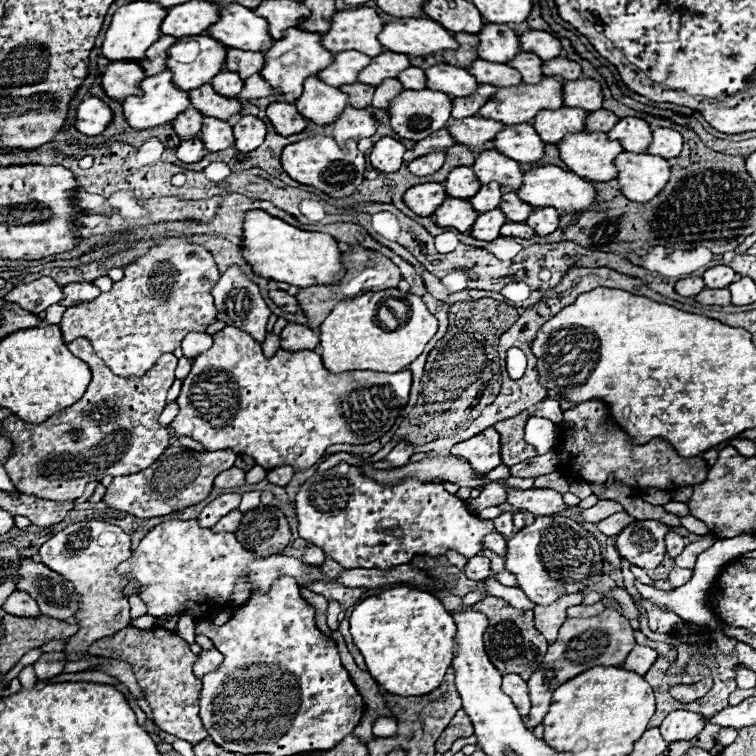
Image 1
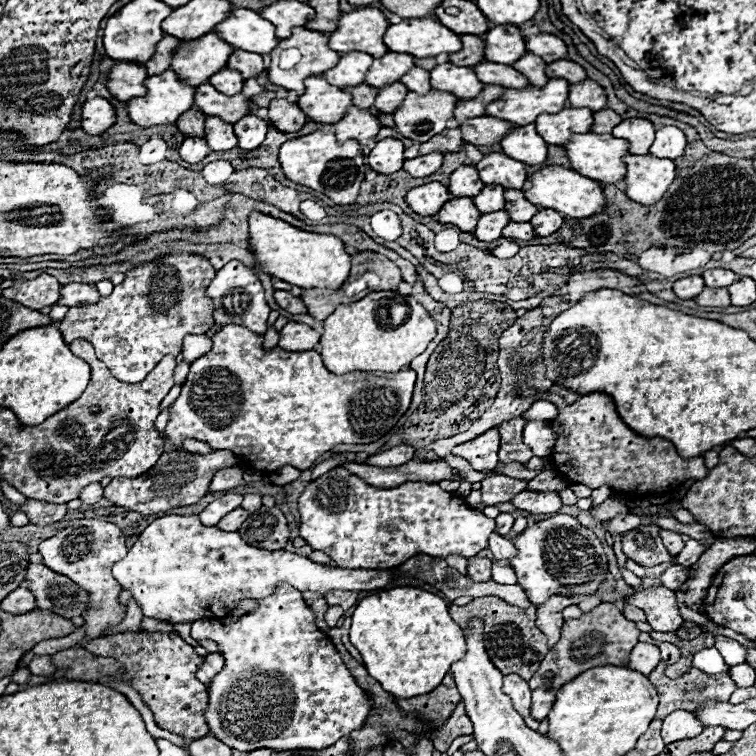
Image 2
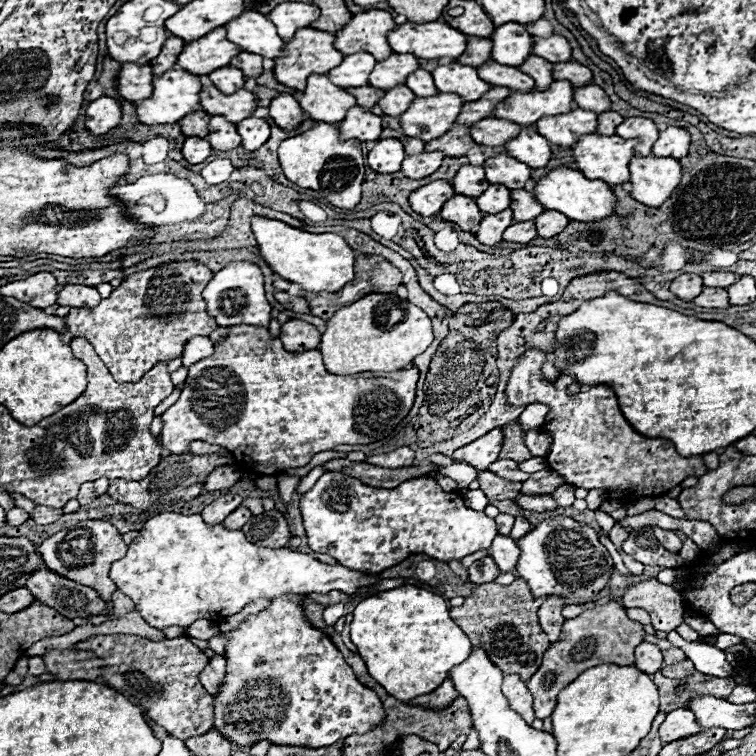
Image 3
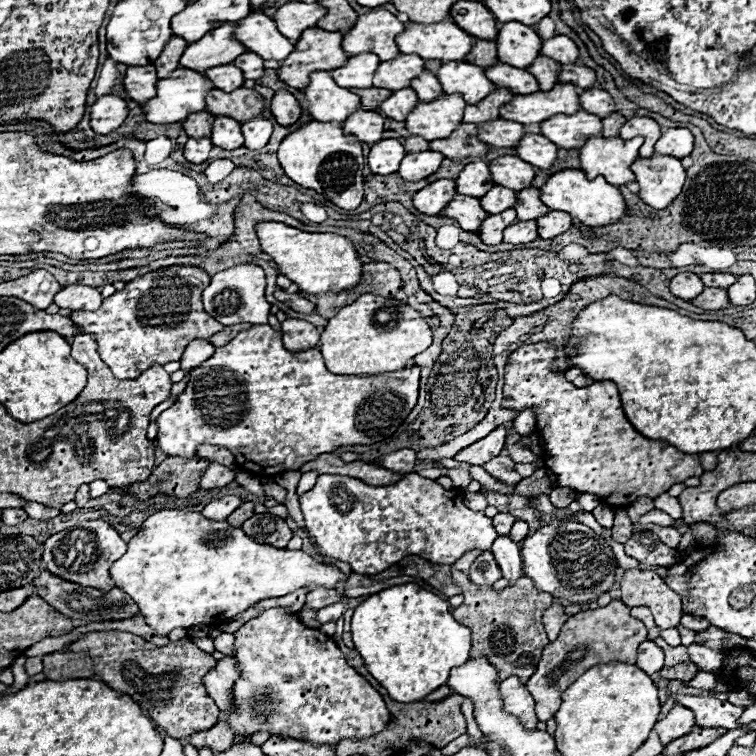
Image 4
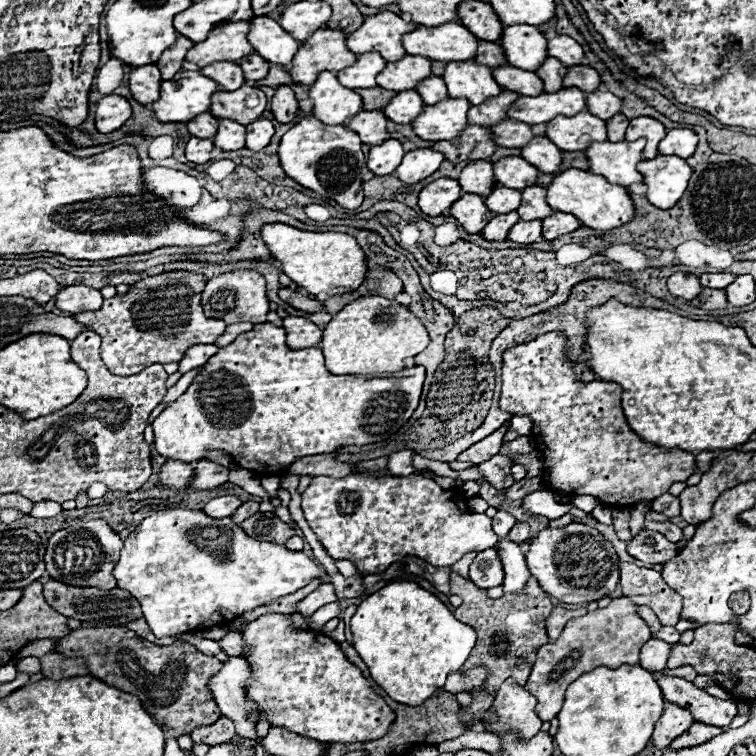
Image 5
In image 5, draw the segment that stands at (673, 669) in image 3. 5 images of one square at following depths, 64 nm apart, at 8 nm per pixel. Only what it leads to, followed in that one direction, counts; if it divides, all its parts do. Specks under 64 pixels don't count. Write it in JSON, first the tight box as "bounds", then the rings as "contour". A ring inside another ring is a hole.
{"bounds":[664,666,698,682],"contour":[[[680,666],[680,668],[674,668],[674,670],[664,670],[664,674],[666,676],[680,676],[684,680],[688,680],[688,682],[692,682],[698,676],[698,672],[692,666]]]}

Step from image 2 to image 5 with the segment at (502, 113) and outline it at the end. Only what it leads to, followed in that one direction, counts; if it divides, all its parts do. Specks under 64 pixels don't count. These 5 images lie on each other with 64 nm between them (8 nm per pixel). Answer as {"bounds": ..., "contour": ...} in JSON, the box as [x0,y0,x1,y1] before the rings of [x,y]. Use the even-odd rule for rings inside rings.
{"bounds":[508,88,584,124],"contour":[[[562,88],[558,92],[542,92],[536,98],[518,98],[508,108],[508,118],[526,124],[546,124],[558,114],[574,116],[584,110],[584,92],[576,88]]]}

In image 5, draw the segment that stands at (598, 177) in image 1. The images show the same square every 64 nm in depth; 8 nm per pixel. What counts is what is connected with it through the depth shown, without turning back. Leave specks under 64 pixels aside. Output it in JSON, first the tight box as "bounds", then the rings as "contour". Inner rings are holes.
{"bounds":[584,138,644,186],"contour":[[[638,138],[634,142],[592,142],[588,150],[584,150],[588,172],[602,174],[610,184],[620,186],[642,182],[642,174],[636,170],[636,162],[642,160],[644,144],[644,138]]]}

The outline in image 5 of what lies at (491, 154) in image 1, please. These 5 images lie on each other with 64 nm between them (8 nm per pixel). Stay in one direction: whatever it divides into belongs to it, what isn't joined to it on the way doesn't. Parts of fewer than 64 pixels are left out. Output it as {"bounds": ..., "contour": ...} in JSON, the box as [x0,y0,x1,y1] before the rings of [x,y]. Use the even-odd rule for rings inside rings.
{"bounds":[494,156,540,190],"contour":[[[506,156],[494,162],[494,176],[498,184],[508,186],[512,190],[522,190],[532,186],[538,174],[540,172],[532,164],[524,162],[520,156]]]}

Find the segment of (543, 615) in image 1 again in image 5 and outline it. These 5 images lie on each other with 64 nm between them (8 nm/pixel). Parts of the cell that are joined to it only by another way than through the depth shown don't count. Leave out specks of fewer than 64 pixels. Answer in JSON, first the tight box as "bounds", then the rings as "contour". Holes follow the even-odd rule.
{"bounds":[546,606,582,640],"contour":[[[554,606],[554,608],[552,608],[552,612],[550,612],[550,616],[546,618],[548,638],[550,638],[550,640],[556,640],[556,638],[562,634],[562,630],[564,630],[566,622],[568,622],[570,618],[580,616],[580,614],[582,614],[582,610],[566,610],[566,608]]]}

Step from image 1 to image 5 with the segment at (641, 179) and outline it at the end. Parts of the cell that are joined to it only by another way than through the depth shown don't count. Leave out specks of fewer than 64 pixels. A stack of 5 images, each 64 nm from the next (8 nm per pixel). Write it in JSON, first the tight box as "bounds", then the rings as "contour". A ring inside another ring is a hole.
{"bounds":[636,154,692,210],"contour":[[[660,154],[652,160],[642,160],[636,168],[648,188],[648,202],[660,210],[672,208],[682,198],[692,174],[692,168],[686,164],[684,158]]]}

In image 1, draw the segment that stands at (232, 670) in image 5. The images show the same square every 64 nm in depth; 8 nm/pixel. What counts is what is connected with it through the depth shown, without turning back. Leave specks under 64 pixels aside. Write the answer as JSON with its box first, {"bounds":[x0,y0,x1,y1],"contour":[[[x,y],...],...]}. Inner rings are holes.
{"bounds":[194,648,222,678],"contour":[[[210,648],[210,650],[202,650],[198,654],[198,660],[194,662],[194,674],[198,678],[202,678],[204,674],[208,674],[210,670],[216,670],[216,666],[222,662],[222,654],[216,650],[216,648]]]}

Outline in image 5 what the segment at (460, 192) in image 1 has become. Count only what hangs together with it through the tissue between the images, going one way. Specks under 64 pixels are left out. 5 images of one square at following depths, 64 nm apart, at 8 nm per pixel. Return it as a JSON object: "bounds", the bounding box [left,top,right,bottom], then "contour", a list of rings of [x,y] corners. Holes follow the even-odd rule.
{"bounds":[460,160,494,198],"contour":[[[478,160],[478,164],[470,164],[460,172],[460,188],[464,194],[480,194],[482,198],[488,196],[494,186],[494,172],[492,172],[492,164],[486,160]]]}

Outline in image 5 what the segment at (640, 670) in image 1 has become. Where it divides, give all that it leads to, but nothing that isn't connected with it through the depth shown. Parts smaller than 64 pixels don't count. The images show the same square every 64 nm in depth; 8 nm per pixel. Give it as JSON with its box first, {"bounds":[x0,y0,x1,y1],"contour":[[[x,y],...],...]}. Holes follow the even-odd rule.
{"bounds":[640,640,670,672],"contour":[[[648,640],[640,650],[640,666],[650,672],[662,672],[666,668],[666,658],[670,652],[670,644],[662,640]]]}

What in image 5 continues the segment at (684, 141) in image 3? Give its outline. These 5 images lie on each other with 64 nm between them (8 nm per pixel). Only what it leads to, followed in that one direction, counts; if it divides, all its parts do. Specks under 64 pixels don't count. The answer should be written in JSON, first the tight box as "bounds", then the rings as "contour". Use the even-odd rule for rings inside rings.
{"bounds":[658,128,698,158],"contour":[[[674,128],[660,140],[658,152],[660,154],[676,154],[680,158],[688,158],[694,154],[698,144],[698,136],[688,128]]]}

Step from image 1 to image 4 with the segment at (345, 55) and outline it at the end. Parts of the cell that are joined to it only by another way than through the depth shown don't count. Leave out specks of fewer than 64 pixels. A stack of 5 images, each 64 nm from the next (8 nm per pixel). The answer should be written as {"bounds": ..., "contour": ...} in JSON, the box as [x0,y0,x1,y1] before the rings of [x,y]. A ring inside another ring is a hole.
{"bounds":[330,52,380,88],"contour":[[[364,52],[350,56],[348,62],[336,70],[330,72],[334,82],[342,88],[370,88],[372,86],[372,74],[376,72],[376,66],[380,64],[376,54]]]}

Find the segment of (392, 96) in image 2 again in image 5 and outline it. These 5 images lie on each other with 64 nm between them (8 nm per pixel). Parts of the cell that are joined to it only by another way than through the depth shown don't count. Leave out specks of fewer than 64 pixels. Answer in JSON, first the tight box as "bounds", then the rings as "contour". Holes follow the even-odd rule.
{"bounds":[382,90,424,124],"contour":[[[402,90],[388,102],[388,106],[382,108],[382,112],[398,124],[410,124],[412,118],[420,114],[420,108],[424,108],[422,98],[414,90]]]}

